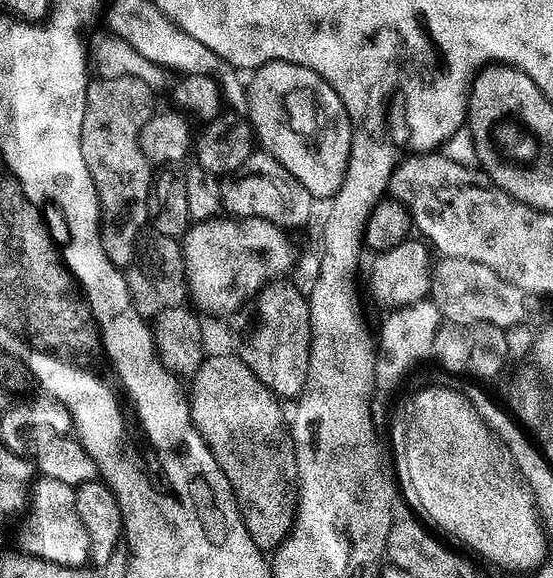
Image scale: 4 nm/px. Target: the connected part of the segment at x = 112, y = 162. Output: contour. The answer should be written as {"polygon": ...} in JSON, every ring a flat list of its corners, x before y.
{"polygon":[[143,76,92,77,85,92,85,120,81,120,81,156,85,156,85,168,89,168,89,176,93,176,93,184,99,197,101,248,105,248,105,256,109,256,113,265,120,268,129,266,135,258,135,241,138,240,143,226,145,230,149,222,147,201,151,191,153,166,141,152,139,133,141,128,145,128,151,115,156,113,157,106,154,96,151,95,151,86,145,79]]}

